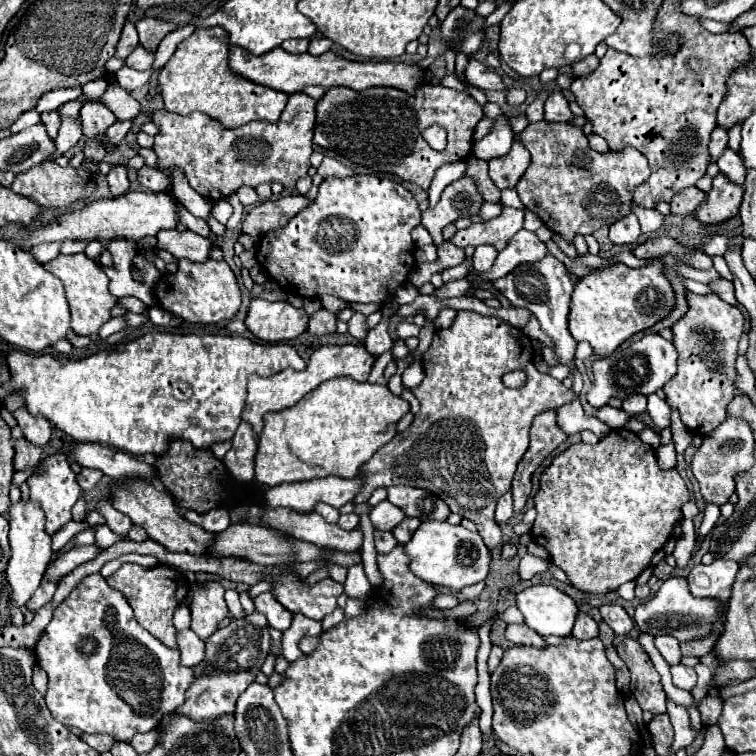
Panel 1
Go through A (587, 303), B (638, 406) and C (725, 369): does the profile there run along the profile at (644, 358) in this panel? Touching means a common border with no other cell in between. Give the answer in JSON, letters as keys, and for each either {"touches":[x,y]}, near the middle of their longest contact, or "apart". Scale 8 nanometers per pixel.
{"A":{"touches":[608,355]},"B":{"touches":[636,393]},"C":{"touches":[676,363]}}

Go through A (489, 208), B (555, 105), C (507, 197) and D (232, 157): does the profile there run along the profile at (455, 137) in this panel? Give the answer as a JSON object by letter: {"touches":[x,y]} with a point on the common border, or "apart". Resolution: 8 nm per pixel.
{"A":"apart","B":"apart","C":"apart","D":{"touches":[315,122]}}

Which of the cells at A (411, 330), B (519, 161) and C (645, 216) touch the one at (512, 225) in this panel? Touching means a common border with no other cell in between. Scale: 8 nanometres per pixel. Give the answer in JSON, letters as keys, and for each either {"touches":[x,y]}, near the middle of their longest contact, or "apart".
{"A":"apart","B":"apart","C":"apart"}

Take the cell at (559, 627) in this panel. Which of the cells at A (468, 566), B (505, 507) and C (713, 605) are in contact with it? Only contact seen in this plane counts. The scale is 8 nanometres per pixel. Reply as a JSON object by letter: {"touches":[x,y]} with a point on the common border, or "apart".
{"A":"apart","B":"apart","C":"apart"}

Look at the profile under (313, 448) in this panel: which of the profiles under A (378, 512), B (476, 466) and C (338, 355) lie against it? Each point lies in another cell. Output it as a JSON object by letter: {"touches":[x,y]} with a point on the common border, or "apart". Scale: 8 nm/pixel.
{"A":"apart","B":{"touches":[374,453]},"C":{"touches":[305,395]}}

